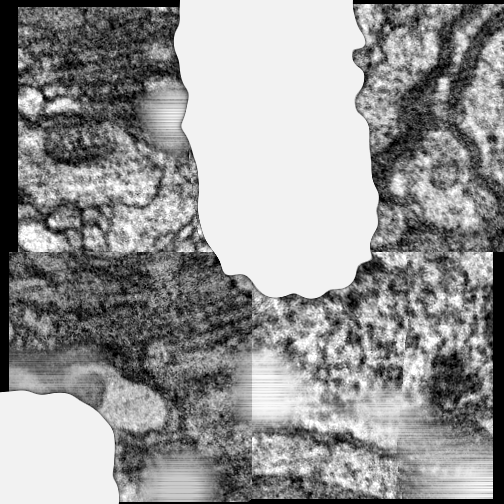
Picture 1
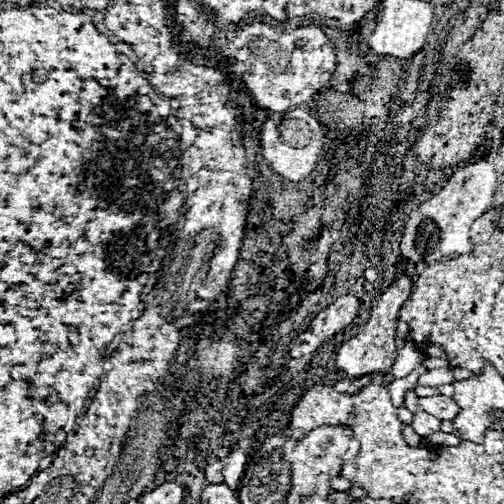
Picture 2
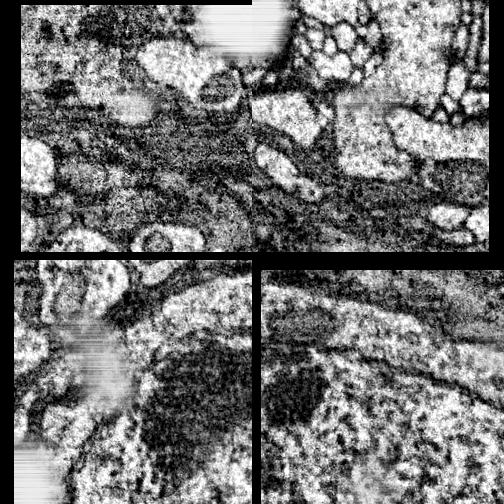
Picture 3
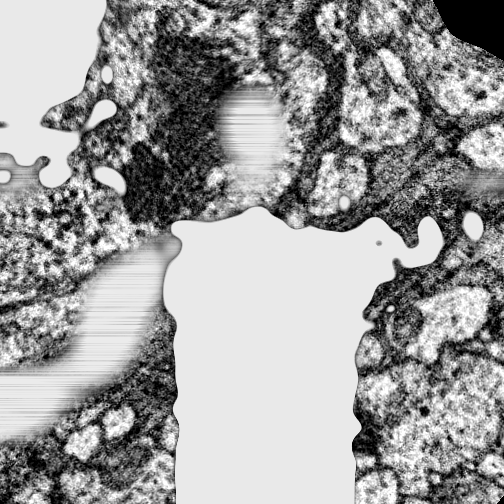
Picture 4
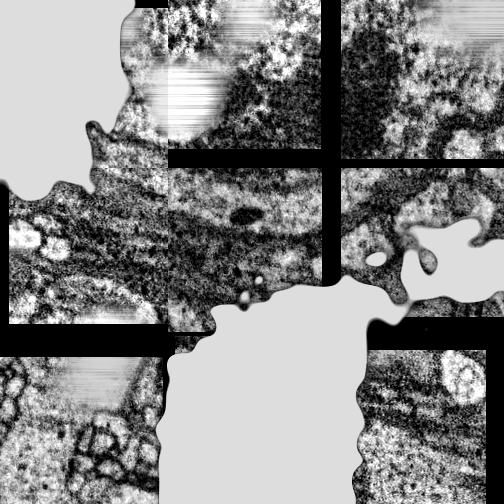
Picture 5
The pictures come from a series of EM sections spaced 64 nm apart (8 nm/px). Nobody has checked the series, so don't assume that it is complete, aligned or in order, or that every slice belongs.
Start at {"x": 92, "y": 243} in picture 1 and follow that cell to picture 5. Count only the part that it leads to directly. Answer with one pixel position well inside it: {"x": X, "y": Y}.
{"x": 7, "y": 412}

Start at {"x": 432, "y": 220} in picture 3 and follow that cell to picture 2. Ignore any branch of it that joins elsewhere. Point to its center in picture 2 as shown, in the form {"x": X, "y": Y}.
{"x": 233, "y": 469}

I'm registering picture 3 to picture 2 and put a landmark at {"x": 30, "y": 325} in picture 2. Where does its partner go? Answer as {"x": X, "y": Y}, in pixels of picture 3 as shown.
{"x": 392, "y": 454}

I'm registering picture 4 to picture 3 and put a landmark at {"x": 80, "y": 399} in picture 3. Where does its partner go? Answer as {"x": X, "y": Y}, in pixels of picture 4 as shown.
{"x": 310, "y": 15}

